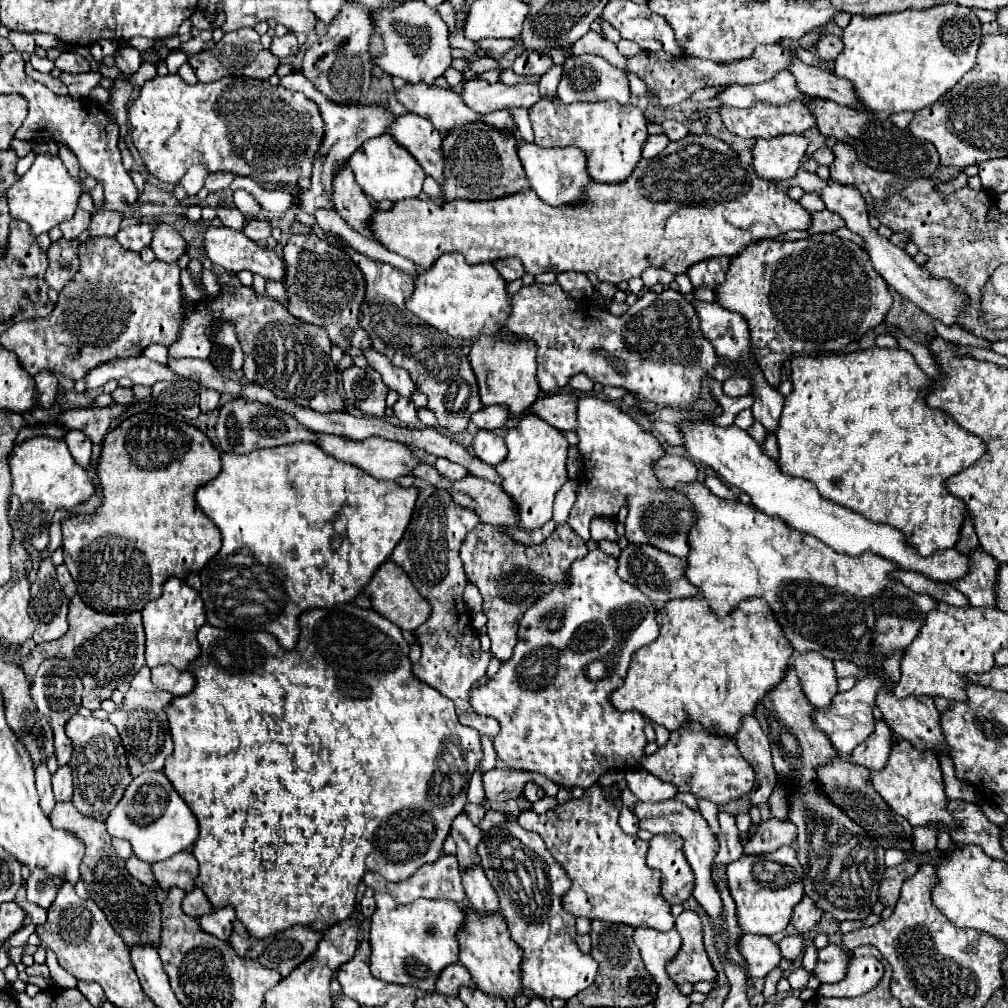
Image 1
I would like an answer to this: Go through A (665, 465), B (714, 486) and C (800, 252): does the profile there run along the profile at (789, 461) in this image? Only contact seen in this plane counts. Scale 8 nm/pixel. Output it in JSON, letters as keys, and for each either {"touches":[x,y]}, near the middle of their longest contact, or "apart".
{"A":"apart","B":"apart","C":{"touches":[815,355]}}

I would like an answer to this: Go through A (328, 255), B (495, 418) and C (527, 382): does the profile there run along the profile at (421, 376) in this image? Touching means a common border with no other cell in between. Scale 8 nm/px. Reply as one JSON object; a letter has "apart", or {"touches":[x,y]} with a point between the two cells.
{"A":{"touches":[363,297]},"B":{"touches":[473,413]},"C":{"touches":[476,380]}}

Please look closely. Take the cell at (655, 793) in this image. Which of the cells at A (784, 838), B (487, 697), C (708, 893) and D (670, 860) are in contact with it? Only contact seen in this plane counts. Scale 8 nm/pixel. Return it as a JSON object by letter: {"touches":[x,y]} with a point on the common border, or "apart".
{"A":"apart","B":{"touches":[634,766]},"C":{"touches":[655,802]},"D":"apart"}

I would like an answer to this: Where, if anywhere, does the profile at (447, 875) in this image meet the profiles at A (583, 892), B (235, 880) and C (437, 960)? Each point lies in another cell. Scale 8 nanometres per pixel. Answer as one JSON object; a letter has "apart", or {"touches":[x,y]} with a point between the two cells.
{"A":"apart","B":{"touches":[415,871]},"C":{"touches":[420,898]}}

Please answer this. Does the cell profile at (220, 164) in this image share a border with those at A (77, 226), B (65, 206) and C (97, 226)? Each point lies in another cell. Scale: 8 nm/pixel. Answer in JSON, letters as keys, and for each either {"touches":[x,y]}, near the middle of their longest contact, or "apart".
{"A":"apart","B":"apart","C":"apart"}

